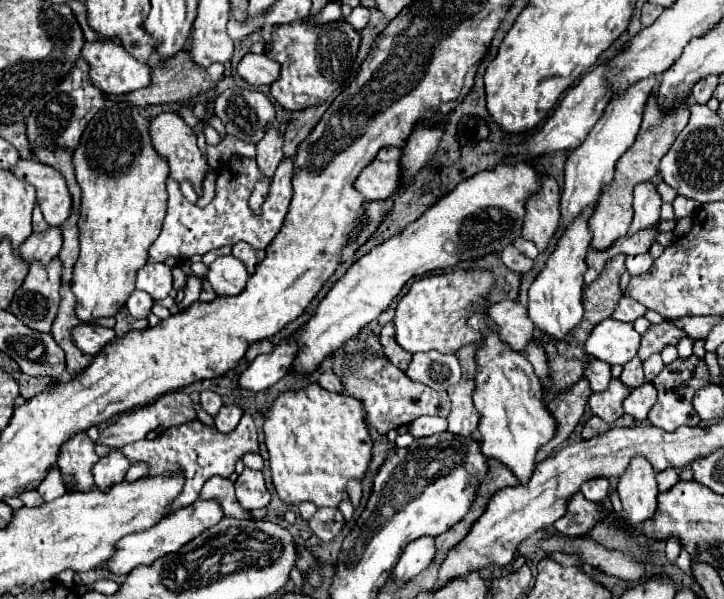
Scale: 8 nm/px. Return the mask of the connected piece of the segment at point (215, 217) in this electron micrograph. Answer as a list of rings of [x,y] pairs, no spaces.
[[[233,155],[229,163],[219,171],[217,193],[207,207],[197,207],[195,203],[189,203],[183,197],[179,183],[173,179],[167,179],[169,209],[163,221],[161,235],[155,239],[155,243],[149,249],[149,257],[153,261],[165,261],[167,257],[186,260],[193,255],[205,255],[207,251],[219,249],[223,245],[233,247],[239,241],[245,241],[255,249],[265,249],[279,233],[283,219],[287,215],[287,207],[291,201],[291,175],[293,175],[293,159],[289,157],[289,159],[283,159],[281,165],[277,167],[277,173],[269,185],[269,197],[263,205],[261,217],[253,217],[247,205],[249,193],[253,191],[255,181],[261,179],[261,171],[257,169],[255,159]]]

